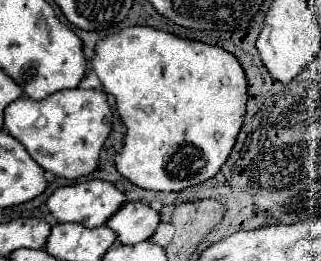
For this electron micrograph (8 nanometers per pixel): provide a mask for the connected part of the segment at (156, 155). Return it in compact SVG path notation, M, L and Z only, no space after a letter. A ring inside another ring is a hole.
M131 26L131 28L125 28L117 34L111 34L111 36L97 42L95 56L91 60L91 68L99 76L103 90L107 94L115 96L117 112L121 116L121 122L127 128L123 150L119 154L115 154L115 168L123 178L127 178L129 182L133 182L139 188L171 192L171 190L183 190L183 188L201 184L201 182L213 178L219 172L219 168L223 166L223 162L227 160L227 156L229 156L229 152L235 144L235 136L241 128L241 120L243 120L243 114L245 114L245 72L243 72L243 68L239 66L239 62L233 54L225 52L219 46L209 46L209 44L203 44L203 42L197 42L197 40L183 40L183 38L177 38L175 34L161 32L161 30L155 30L151 26Z

